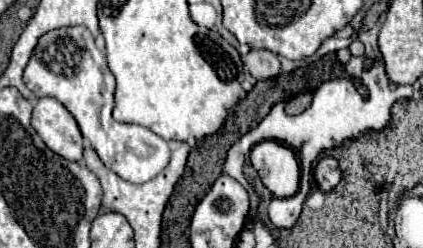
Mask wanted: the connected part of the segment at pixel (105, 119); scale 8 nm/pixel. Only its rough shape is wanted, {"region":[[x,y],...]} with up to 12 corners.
{"region":[[86,27],[42,35],[24,69],[130,183],[170,147],[112,117],[114,75]]}

